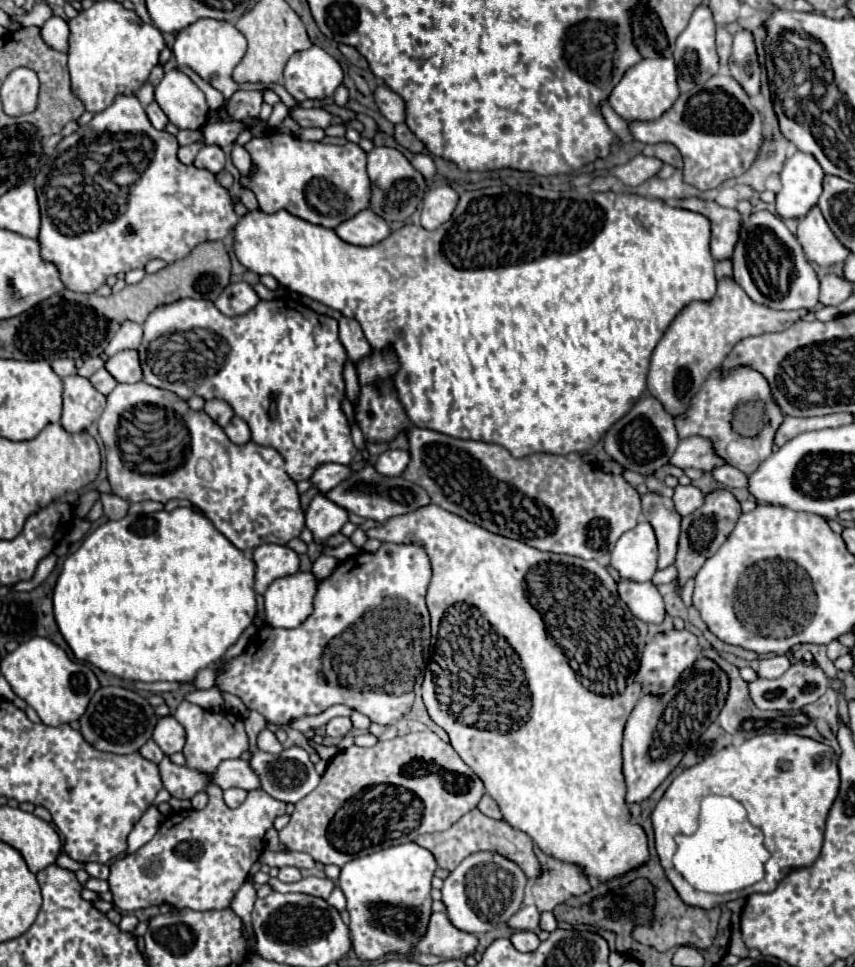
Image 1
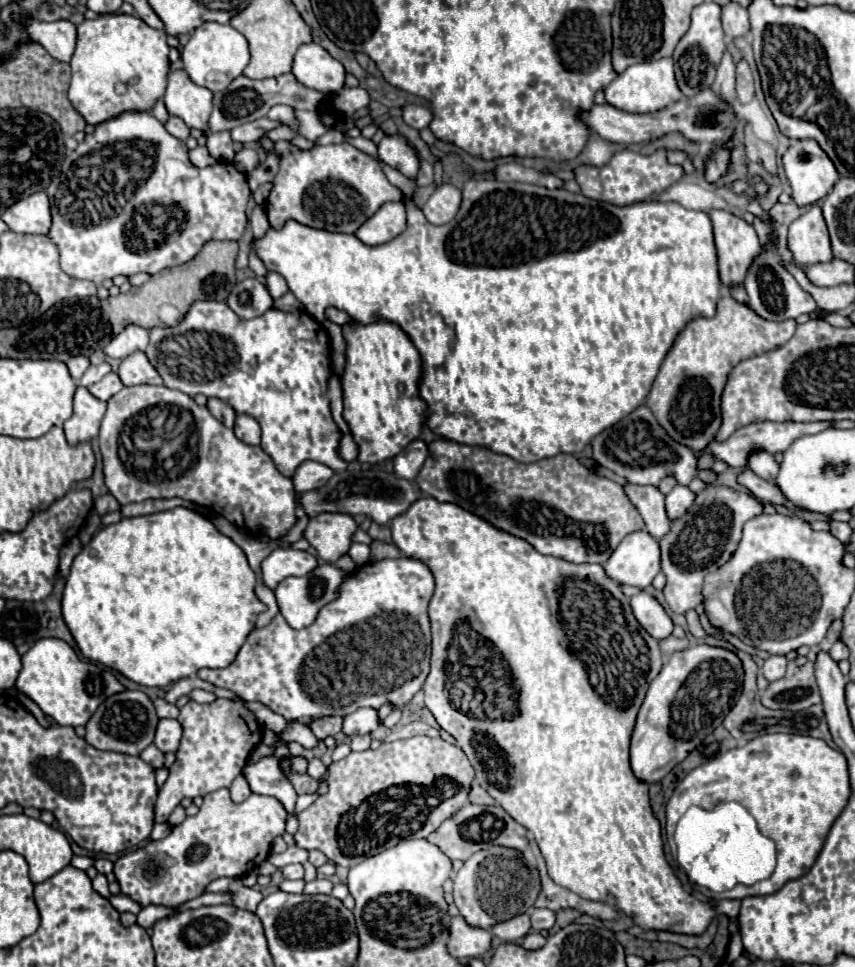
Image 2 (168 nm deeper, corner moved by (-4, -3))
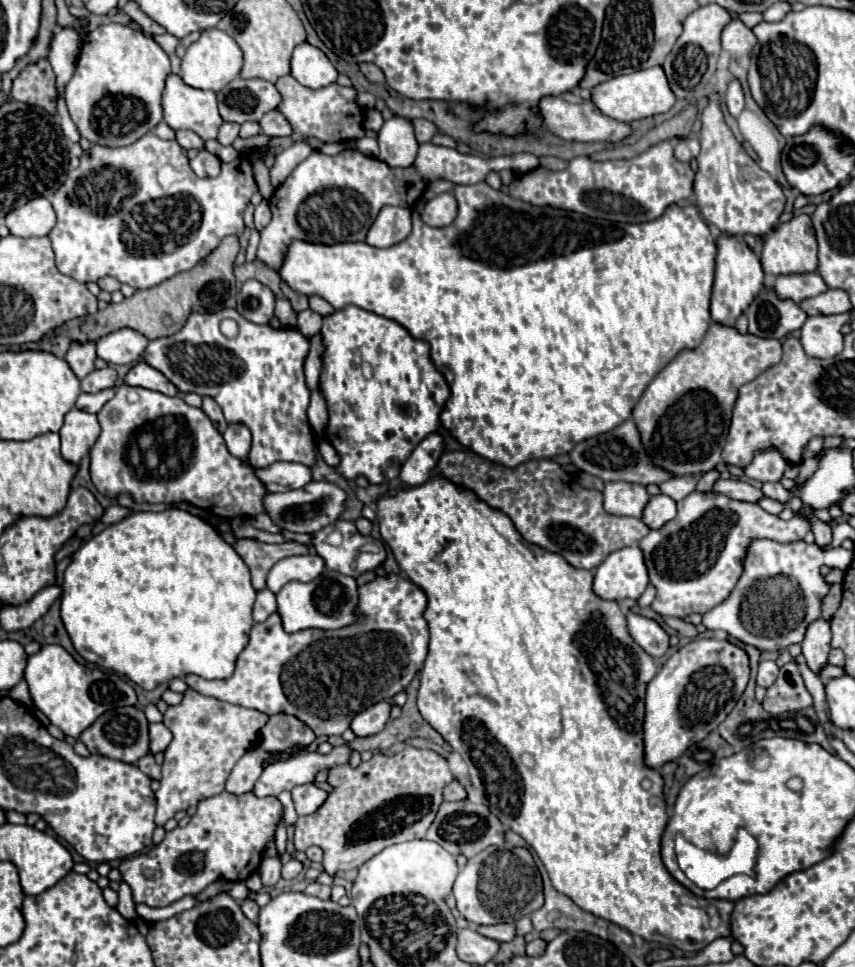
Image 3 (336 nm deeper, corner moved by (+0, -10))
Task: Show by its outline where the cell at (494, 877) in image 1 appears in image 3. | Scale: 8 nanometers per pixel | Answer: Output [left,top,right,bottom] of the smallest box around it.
[454,846,544,926]

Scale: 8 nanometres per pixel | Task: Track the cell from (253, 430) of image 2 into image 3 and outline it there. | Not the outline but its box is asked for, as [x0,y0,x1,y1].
[224,424,252,460]

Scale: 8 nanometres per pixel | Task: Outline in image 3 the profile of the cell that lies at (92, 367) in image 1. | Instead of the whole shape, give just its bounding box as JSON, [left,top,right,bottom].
[82,368,116,392]

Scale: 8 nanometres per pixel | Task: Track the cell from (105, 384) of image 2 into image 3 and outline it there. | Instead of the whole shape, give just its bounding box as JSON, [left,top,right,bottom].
[76,388,114,414]

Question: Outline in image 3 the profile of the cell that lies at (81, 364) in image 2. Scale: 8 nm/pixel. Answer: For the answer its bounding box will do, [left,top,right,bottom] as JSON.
[66,344,96,380]

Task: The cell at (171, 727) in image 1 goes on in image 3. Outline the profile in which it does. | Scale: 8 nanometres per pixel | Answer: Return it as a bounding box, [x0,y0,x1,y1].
[150,724,172,754]

